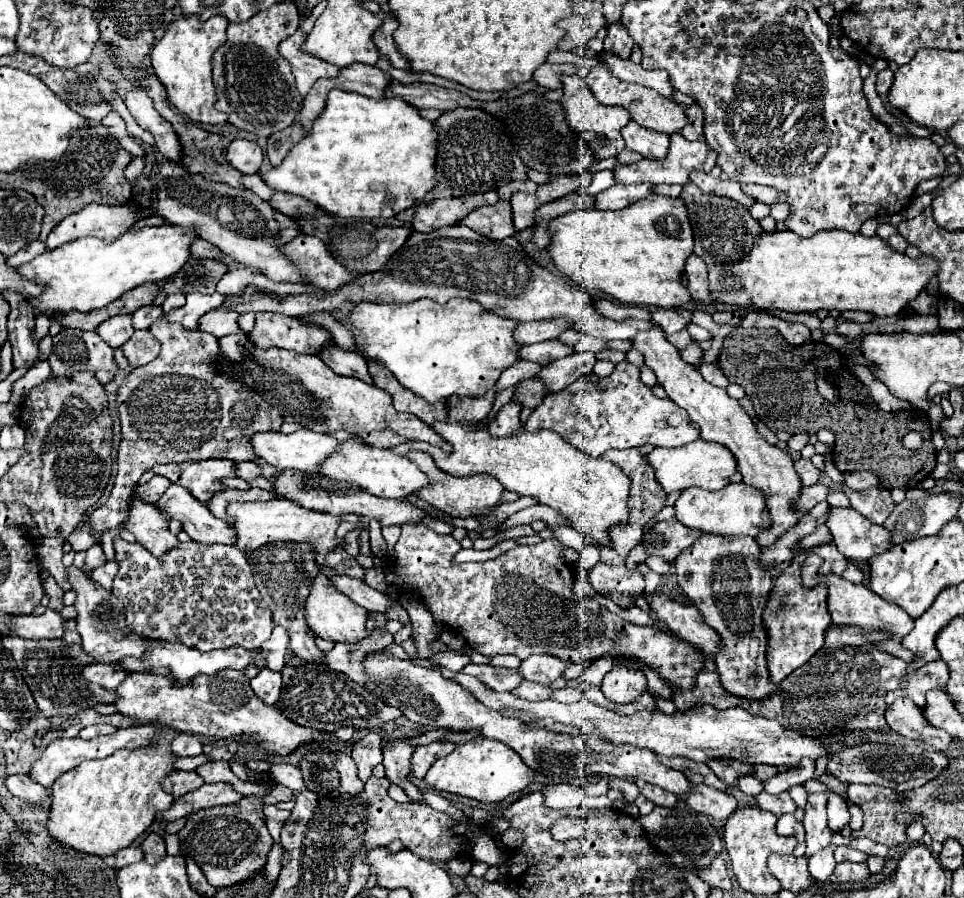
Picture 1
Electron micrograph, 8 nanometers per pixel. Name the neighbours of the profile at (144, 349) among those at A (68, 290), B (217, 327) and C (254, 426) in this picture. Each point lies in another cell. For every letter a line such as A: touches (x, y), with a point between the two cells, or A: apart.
A: apart
B: apart
C: touches (158, 353)

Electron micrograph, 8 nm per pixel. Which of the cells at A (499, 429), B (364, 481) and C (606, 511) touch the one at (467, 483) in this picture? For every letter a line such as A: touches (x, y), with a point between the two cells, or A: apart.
A: apart
B: touches (419, 468)
C: touches (453, 474)

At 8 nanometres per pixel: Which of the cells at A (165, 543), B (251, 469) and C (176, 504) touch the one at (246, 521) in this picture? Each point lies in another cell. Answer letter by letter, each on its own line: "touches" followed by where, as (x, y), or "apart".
A: apart
B: apart
C: touches (234, 530)

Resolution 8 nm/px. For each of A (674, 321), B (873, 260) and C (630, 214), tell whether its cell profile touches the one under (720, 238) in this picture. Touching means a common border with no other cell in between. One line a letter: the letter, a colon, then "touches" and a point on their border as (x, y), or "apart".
A: apart
B: touches (740, 257)
C: touches (689, 223)

